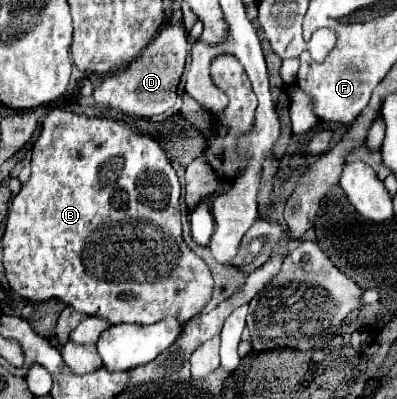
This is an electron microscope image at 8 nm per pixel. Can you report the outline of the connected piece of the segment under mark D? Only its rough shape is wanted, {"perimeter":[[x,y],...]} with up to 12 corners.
{"perimeter":[[164,25],[94,99],[148,119],[176,103],[190,45]]}

